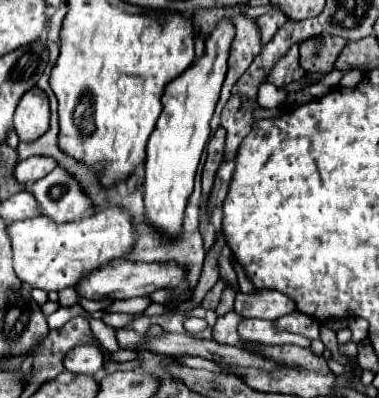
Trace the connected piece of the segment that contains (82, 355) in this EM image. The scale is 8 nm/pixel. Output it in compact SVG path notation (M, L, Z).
M80 346L80 348L72 348L72 352L68 352L68 356L64 356L64 368L72 374L88 374L94 376L102 370L104 364L104 354L98 346Z

